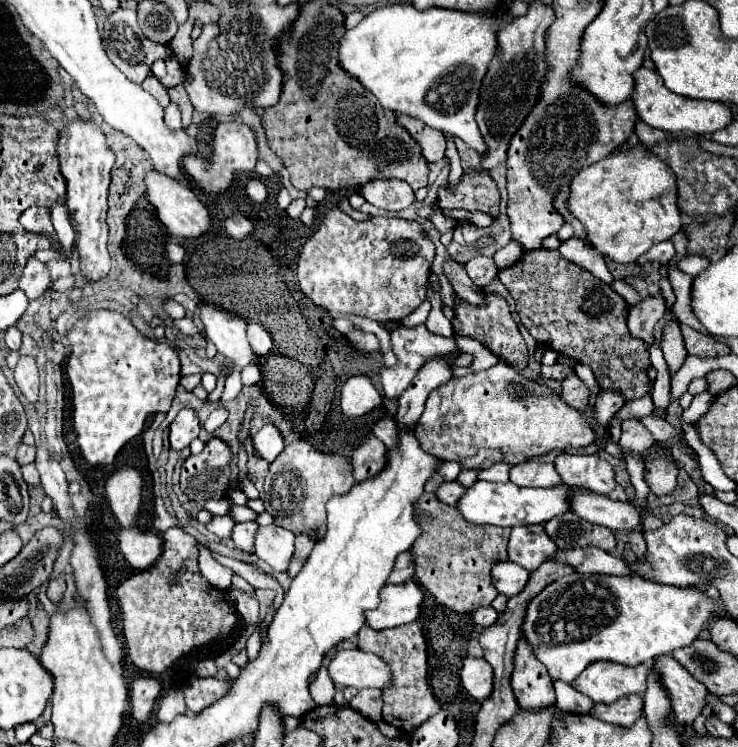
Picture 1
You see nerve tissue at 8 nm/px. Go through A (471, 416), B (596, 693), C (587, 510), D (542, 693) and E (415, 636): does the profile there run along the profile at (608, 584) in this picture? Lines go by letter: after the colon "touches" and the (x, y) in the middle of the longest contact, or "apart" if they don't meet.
A: apart
B: touches (610, 661)
C: apart
D: touches (537, 657)
E: apart

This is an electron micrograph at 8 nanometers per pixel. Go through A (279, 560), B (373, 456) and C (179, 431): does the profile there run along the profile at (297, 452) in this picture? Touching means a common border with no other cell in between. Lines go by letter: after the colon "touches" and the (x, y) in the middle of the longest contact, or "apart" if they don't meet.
A: touches (284, 527)
B: touches (352, 471)
C: apart

